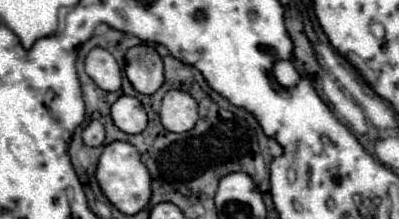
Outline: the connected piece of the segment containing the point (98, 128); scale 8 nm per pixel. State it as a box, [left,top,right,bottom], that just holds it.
[82,121,106,147]

